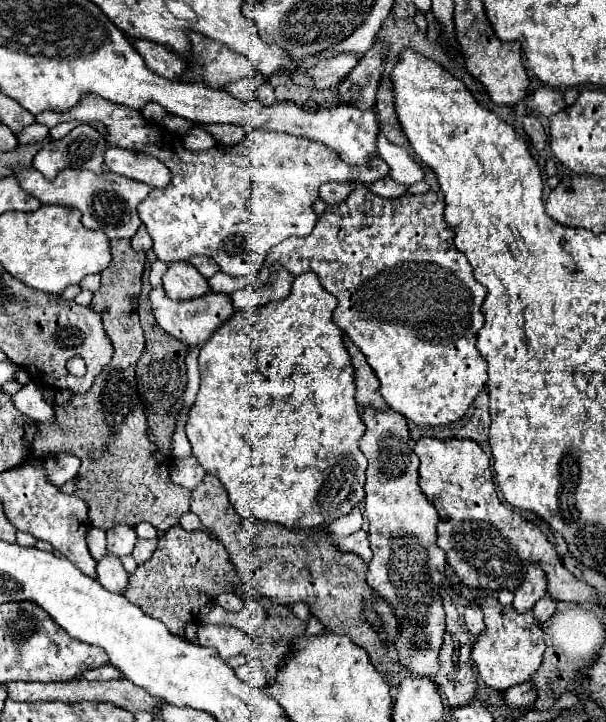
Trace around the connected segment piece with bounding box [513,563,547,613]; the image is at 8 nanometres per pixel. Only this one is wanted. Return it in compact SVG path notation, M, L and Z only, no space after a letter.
M531 563L531 567L527 567L527 581L523 581L523 585L519 587L519 591L515 591L515 599L513 599L513 607L519 613L527 613L533 609L533 605L545 595L545 579L543 579L543 571L539 571L539 567L535 567L535 563Z

